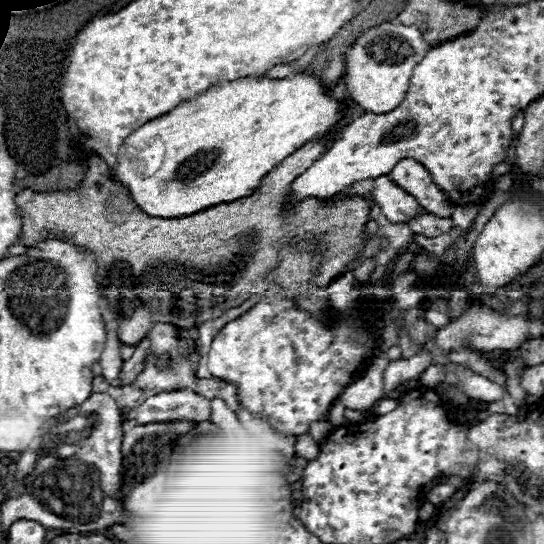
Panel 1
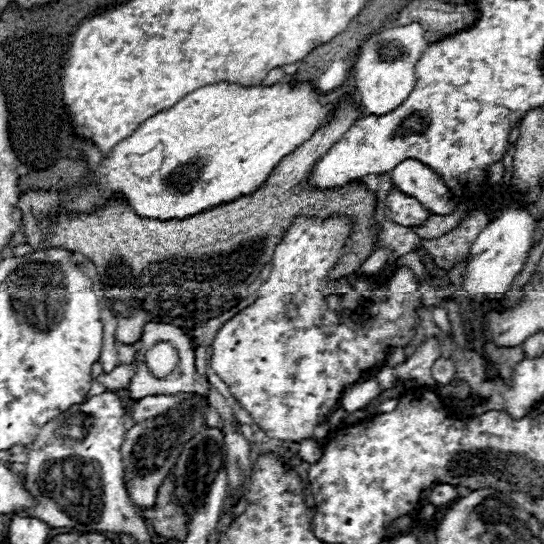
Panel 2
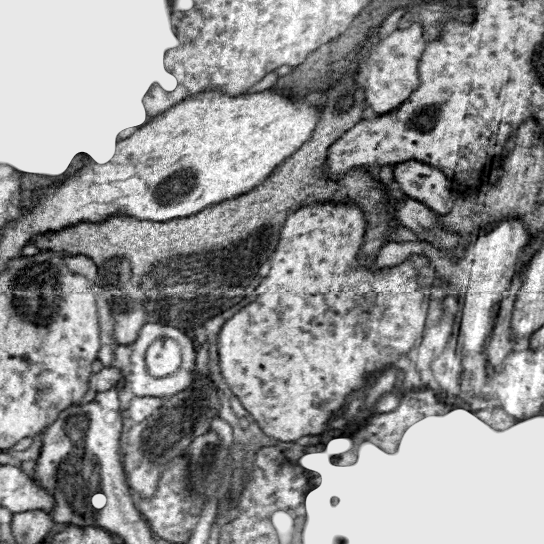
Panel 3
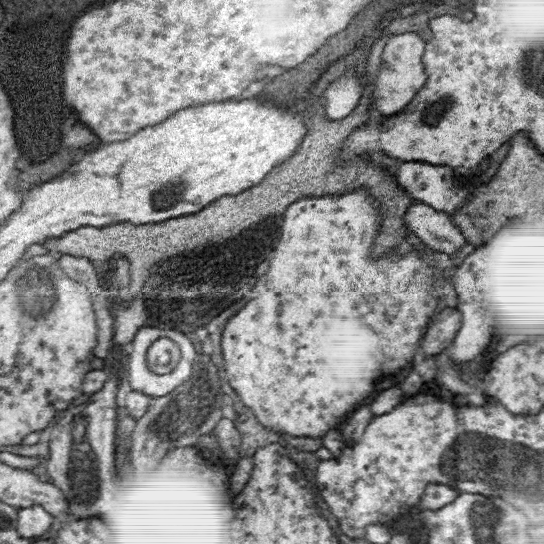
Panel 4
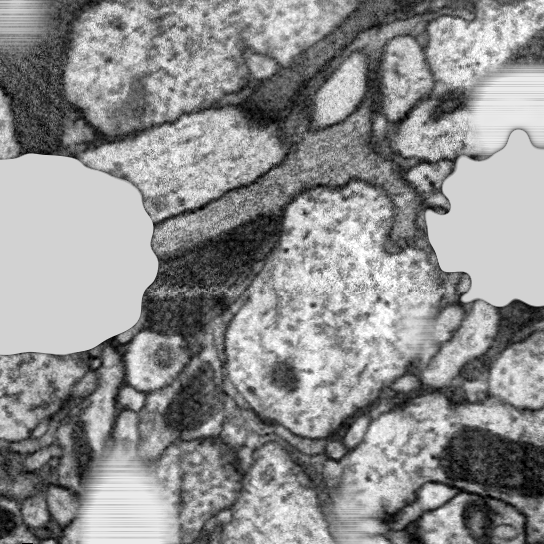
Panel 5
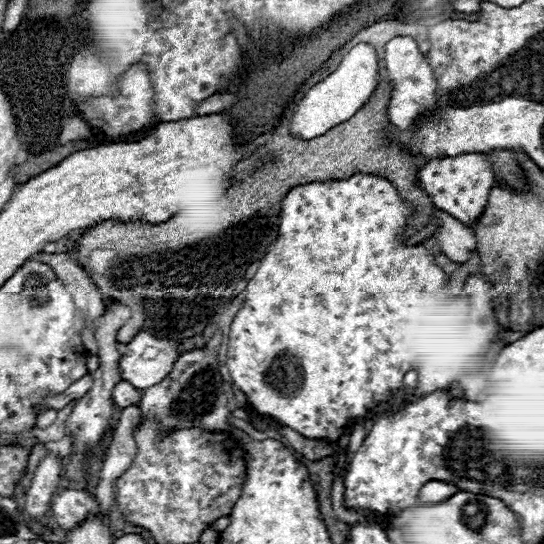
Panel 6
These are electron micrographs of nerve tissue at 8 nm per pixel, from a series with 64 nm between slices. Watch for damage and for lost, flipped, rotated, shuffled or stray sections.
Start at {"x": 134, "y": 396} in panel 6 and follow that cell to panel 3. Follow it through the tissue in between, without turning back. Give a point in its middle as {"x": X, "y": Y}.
{"x": 140, "y": 409}

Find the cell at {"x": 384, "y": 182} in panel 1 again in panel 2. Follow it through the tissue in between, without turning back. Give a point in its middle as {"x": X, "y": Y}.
{"x": 406, "y": 211}

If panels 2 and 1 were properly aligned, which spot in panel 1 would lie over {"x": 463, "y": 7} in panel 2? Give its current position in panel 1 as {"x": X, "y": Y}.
{"x": 463, "y": 7}

